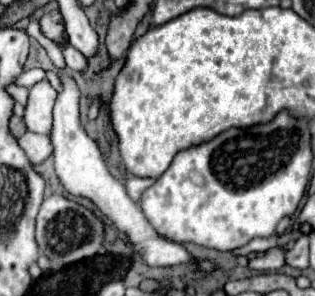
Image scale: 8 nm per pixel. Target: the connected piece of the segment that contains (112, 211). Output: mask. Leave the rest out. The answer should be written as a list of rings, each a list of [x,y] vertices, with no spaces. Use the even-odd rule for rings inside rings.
[[[62,74],[60,80],[62,80],[64,90],[58,92],[58,98],[56,98],[54,128],[52,128],[50,138],[52,138],[52,146],[54,146],[56,174],[58,174],[60,182],[64,184],[64,188],[74,196],[84,196],[84,198],[92,200],[102,210],[102,214],[106,214],[120,232],[124,232],[126,240],[130,244],[134,244],[136,252],[140,252],[150,266],[174,266],[174,264],[188,262],[190,260],[188,252],[178,242],[166,240],[158,232],[154,232],[154,228],[150,228],[150,222],[146,220],[146,216],[142,216],[142,208],[134,200],[130,200],[124,184],[108,172],[98,144],[80,126],[80,112],[78,112],[80,92],[78,92],[74,78]]]

